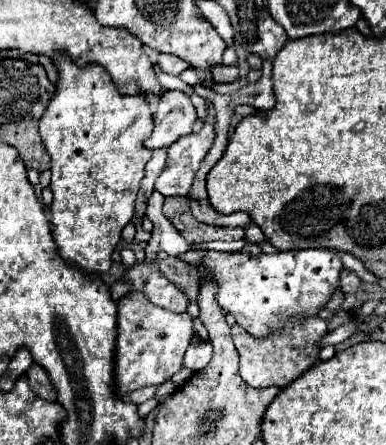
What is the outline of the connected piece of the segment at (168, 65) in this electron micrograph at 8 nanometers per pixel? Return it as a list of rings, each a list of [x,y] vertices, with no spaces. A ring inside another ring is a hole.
[[[159,54],[157,64],[161,66],[161,70],[163,70],[163,72],[173,74],[173,76],[179,76],[185,68],[189,68],[189,64],[187,64],[185,60],[181,60],[181,58],[173,56],[173,54]]]

